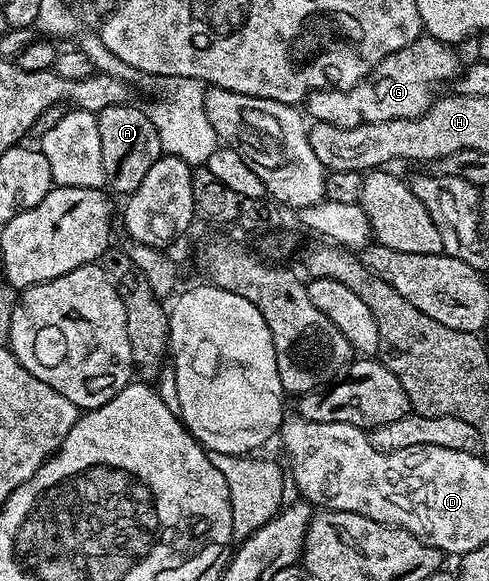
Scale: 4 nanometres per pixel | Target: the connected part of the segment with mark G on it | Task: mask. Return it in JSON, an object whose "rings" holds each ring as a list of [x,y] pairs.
{"rings":[[[424,34],[408,47],[388,55],[379,64],[369,80],[348,91],[324,89],[308,95],[306,112],[317,123],[353,128],[362,124],[392,121],[398,118],[420,117],[436,99],[434,85],[447,79],[455,81],[462,70],[462,63],[451,45]]]}

